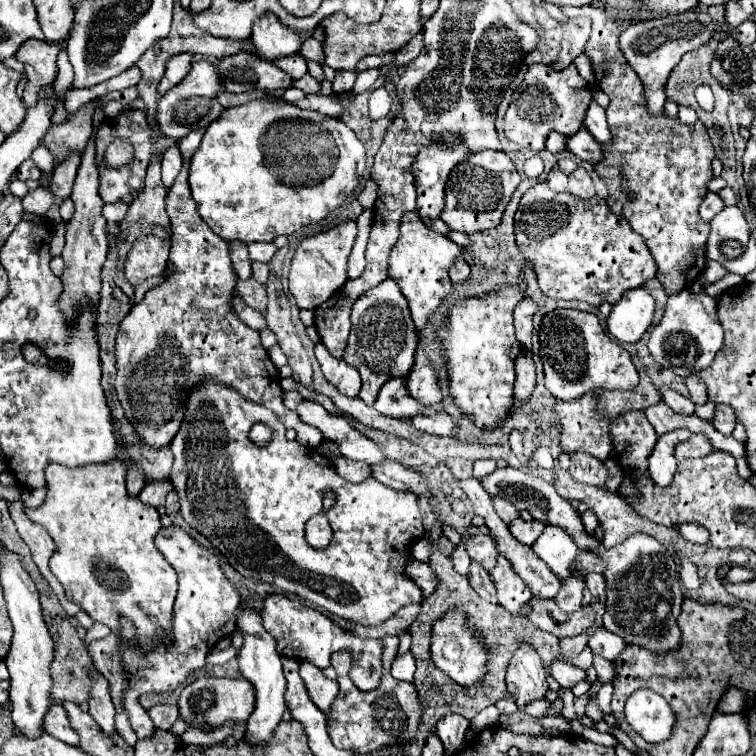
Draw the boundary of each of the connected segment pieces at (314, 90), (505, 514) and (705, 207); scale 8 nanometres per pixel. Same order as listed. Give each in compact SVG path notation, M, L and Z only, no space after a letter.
M306 74L304 78L294 82L296 88L300 88L304 94L320 94L320 82L316 78L312 78L310 74Z
M496 496L496 498L494 498L494 508L496 508L498 516L500 516L506 524L512 524L512 522L520 516L520 512L518 512L510 502L506 502L506 500L504 500L504 498L500 498L500 496Z
M706 194L706 200L700 204L700 218L704 222L710 222L722 208L724 202L718 198L718 194Z

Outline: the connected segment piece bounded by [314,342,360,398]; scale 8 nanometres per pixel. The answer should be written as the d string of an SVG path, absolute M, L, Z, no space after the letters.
M316 342L316 360L320 362L324 378L336 386L344 396L356 398L360 392L360 374L356 368L348 366L344 360L336 360L322 342Z

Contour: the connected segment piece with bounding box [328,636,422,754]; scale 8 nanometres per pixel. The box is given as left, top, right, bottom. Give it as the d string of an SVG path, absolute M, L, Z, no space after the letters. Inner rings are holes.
M386 636L382 640L384 652L382 652L382 680L380 686L372 692L362 692L358 690L346 670L346 656L340 656L340 652L332 654L332 666L338 672L338 684L340 684L340 694L336 702L332 704L332 714L330 714L330 728L328 734L334 742L336 748L340 750L350 750L356 754L368 754L374 750L380 750L384 746L390 746L394 742L412 742L416 736L416 728L420 726L422 720L422 710L420 710L420 698L416 696L416 688L410 682L400 682L392 678L390 666L392 660L396 658L398 650L398 636Z

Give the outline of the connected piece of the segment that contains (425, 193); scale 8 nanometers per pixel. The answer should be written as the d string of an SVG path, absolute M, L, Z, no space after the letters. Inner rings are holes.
M434 144L422 148L412 164L418 188L418 216L438 220L444 210L444 188L452 168L468 156L468 150L460 144Z

